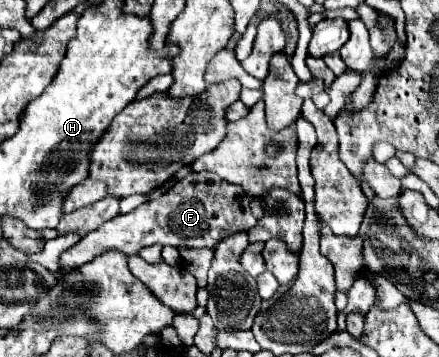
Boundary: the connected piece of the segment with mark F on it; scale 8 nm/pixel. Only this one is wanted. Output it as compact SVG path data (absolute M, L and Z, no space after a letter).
M192 172L184 180L176 182L166 194L152 202L144 202L130 214L116 216L102 224L98 230L86 234L76 246L62 252L60 268L72 270L94 260L102 252L118 250L124 254L138 254L140 248L156 242L176 248L214 248L226 236L236 232L248 232L256 226L256 218L250 210L248 194L230 182L212 176L212 172Z

